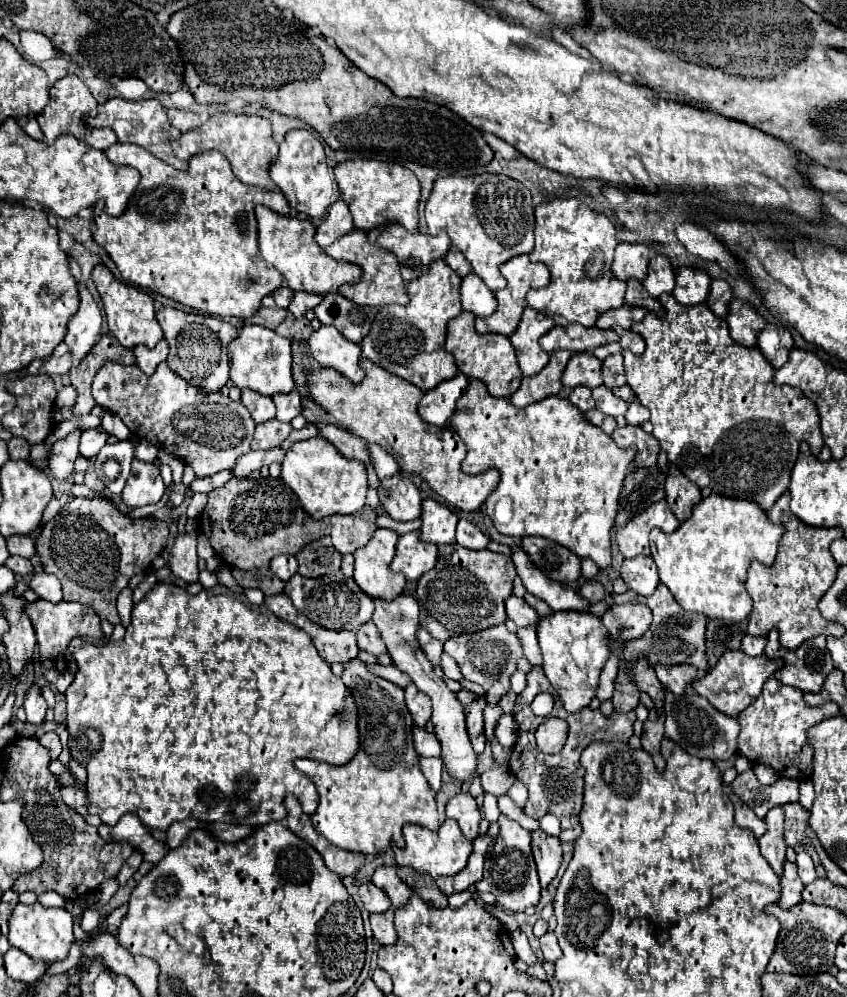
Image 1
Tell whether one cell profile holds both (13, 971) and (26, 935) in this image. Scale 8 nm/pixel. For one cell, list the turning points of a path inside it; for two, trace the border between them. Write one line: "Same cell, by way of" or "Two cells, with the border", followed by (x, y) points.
Two cells, with the border (11, 947), (18, 948), (18, 950), (22, 950), (22, 952), (25, 952), (28, 956), (30, 956), (31, 959), (42, 961), (43, 963), (49, 965)

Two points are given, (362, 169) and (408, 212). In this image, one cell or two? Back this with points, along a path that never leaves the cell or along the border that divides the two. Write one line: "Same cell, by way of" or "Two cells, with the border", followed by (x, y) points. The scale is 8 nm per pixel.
Same cell, by way of (375, 166), (388, 185), (399, 191)

